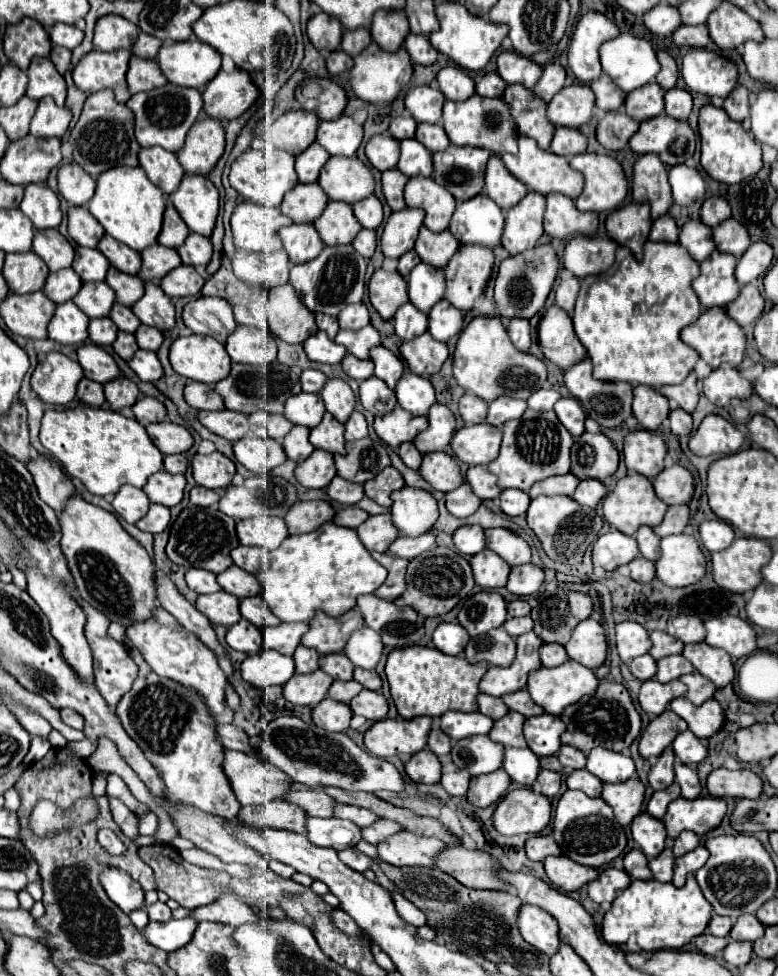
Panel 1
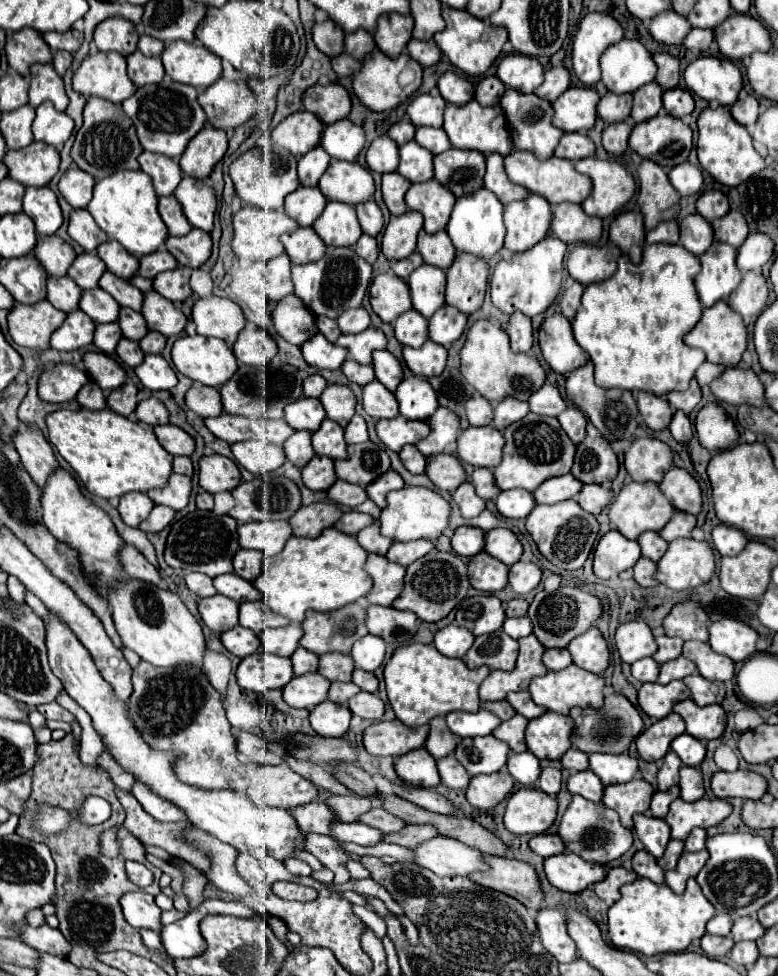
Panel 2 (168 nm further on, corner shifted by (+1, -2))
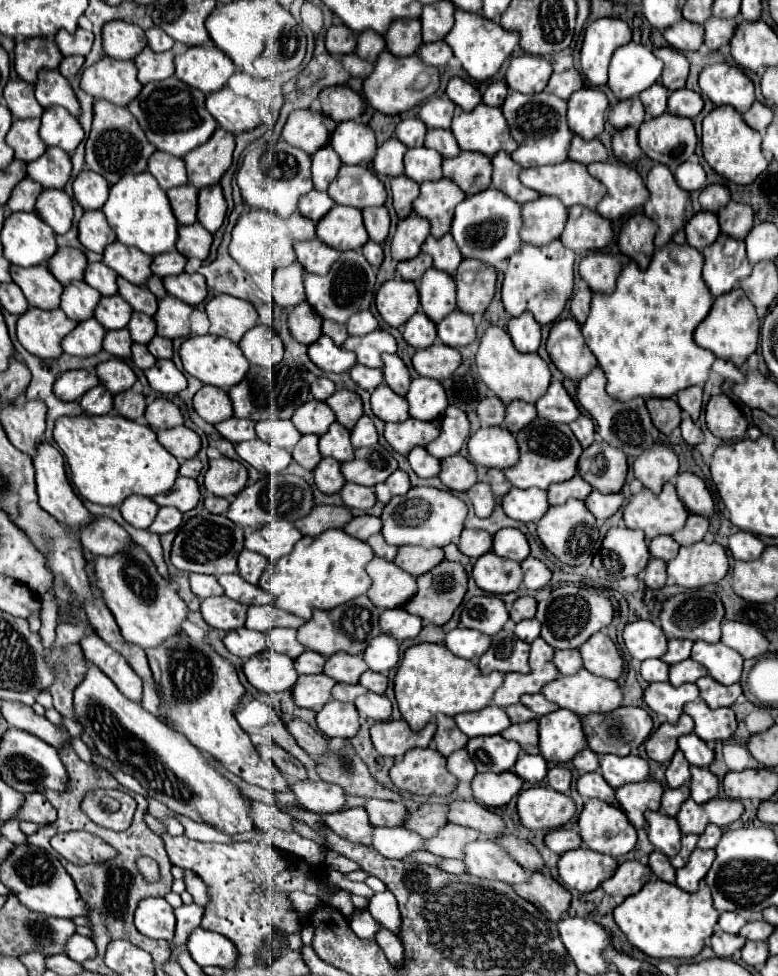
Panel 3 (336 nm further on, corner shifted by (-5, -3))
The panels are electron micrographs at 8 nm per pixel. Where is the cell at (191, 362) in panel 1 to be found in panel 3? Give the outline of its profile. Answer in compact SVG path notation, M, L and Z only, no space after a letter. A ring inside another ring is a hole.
M214 335L188 337L180 347L180 359L182 359L186 373L194 375L204 385L214 385L220 389L230 389L232 385L242 381L242 377L248 371L248 361L246 357L242 357L242 351L238 349L238 345L232 343L230 339L222 339Z

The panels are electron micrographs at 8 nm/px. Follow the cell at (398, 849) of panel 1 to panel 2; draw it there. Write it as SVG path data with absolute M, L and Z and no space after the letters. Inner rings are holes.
M448 836L432 838L414 852L416 862L438 876L468 876L488 868L484 854L478 848Z

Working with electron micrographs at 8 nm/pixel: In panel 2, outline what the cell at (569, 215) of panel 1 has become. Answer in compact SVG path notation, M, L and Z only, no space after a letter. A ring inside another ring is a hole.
M564 202L554 206L552 232L566 244L596 244L602 236L602 220L586 216L580 204Z

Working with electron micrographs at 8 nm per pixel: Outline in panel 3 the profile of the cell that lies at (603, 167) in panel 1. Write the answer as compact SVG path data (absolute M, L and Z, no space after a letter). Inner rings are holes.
M590 163L588 173L606 185L606 195L596 207L604 219L620 219L646 203L648 189L636 169L624 163Z

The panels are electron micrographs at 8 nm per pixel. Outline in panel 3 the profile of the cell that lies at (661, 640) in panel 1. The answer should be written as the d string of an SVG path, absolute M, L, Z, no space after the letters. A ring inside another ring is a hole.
M670 639L668 651L662 655L662 661L666 661L668 665L680 663L690 657L690 649L692 649L692 643L688 639Z

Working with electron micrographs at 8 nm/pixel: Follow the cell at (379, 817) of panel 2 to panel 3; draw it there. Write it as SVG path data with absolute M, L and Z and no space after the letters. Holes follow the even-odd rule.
M426 803L416 813L408 813L402 823L402 827L418 833L424 839L432 837L442 825L446 825L446 807L442 803Z

